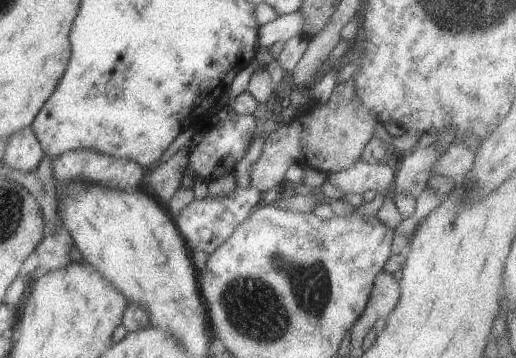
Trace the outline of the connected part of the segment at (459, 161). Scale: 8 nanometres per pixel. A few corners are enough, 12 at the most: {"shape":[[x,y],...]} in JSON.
{"shape":[[454,141],[432,174],[460,184],[474,164],[466,141]]}

